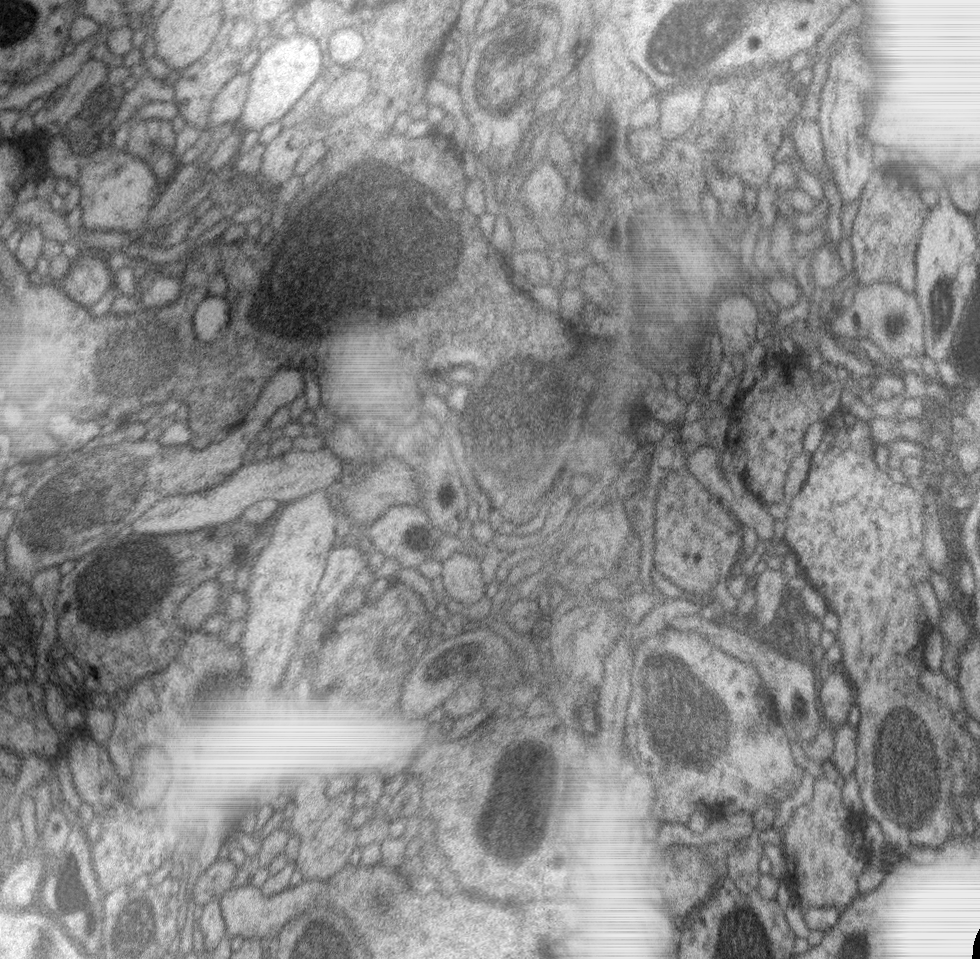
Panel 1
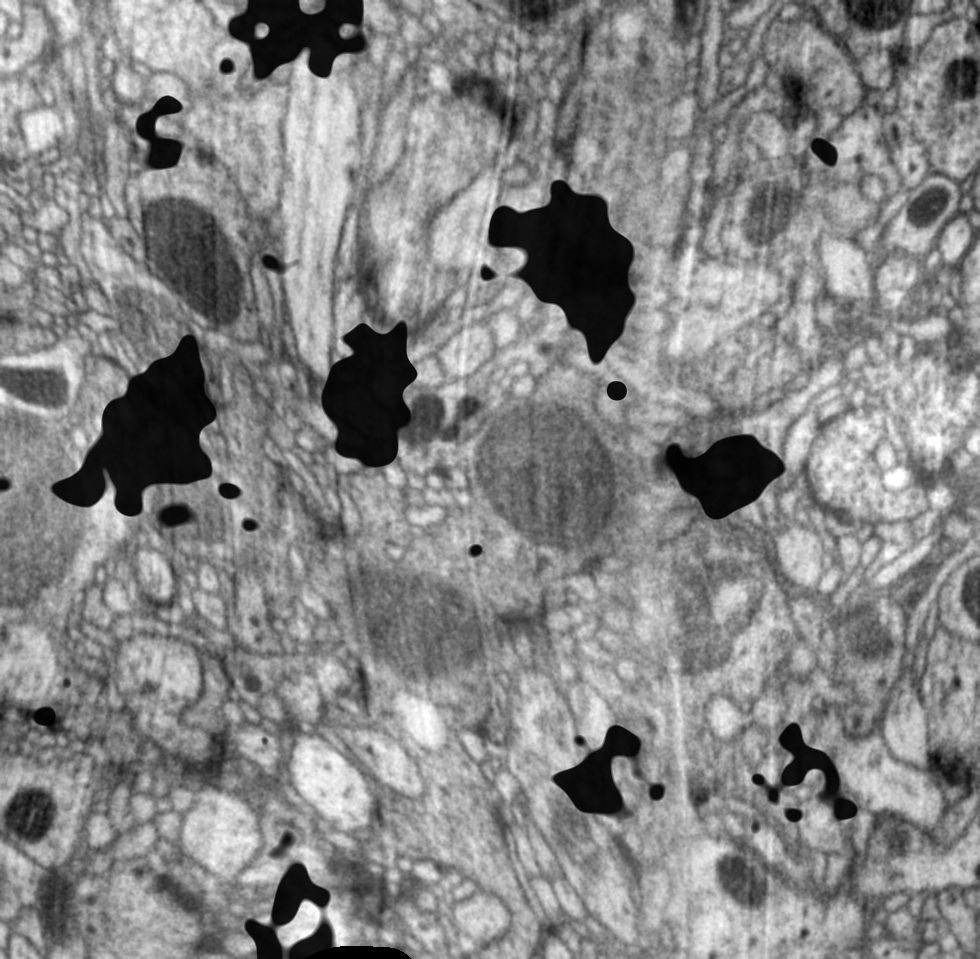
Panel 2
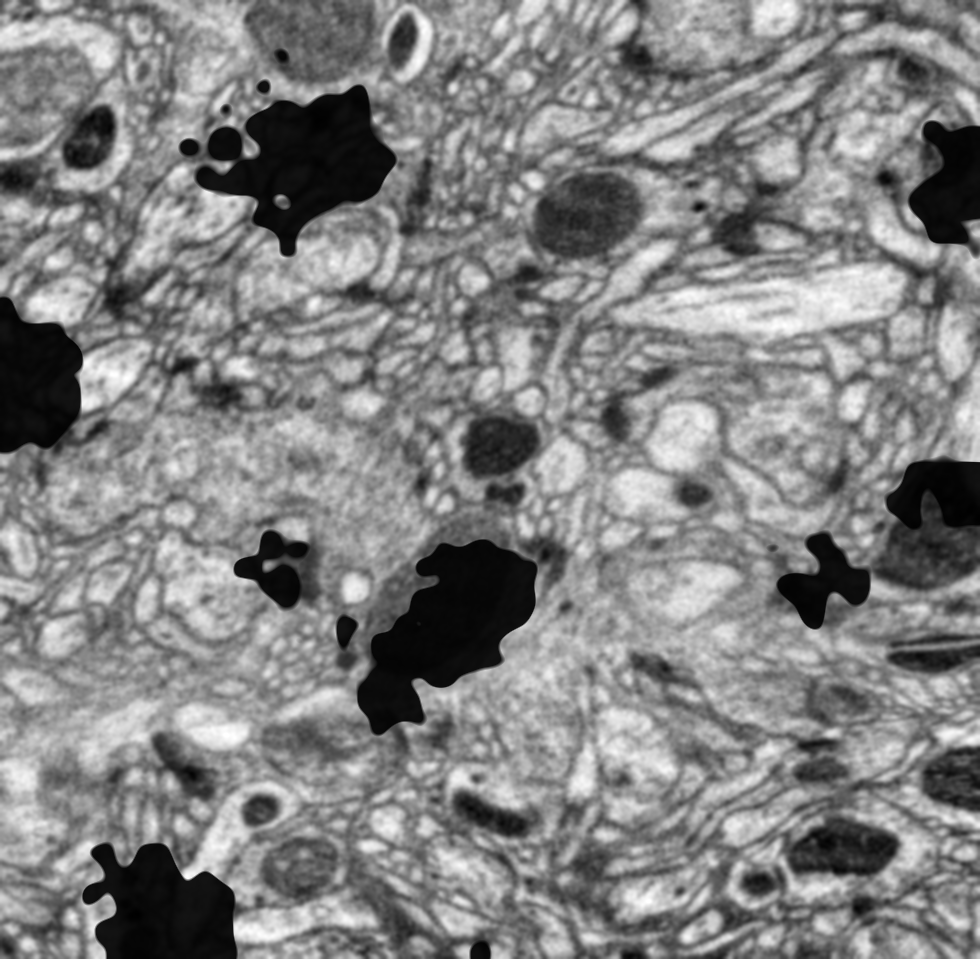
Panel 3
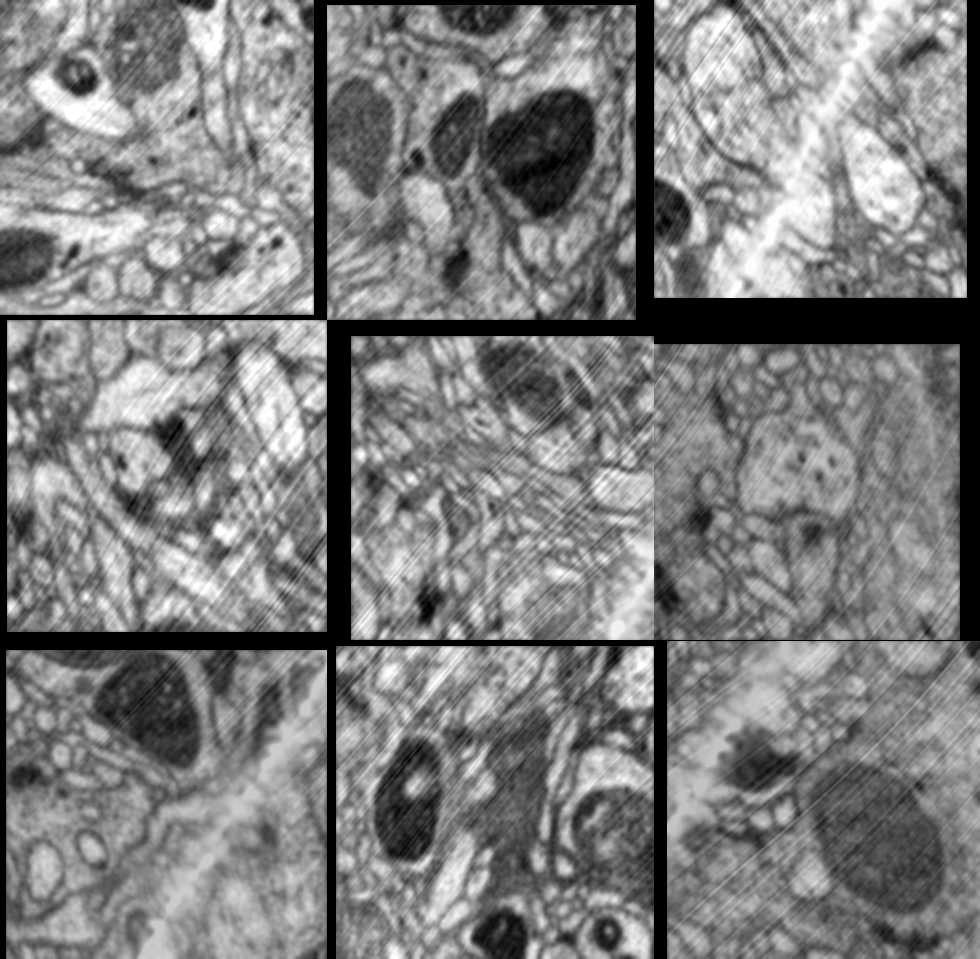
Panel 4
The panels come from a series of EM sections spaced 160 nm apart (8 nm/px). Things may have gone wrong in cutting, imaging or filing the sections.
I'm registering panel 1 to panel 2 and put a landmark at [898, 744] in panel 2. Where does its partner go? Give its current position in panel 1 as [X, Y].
[841, 182]

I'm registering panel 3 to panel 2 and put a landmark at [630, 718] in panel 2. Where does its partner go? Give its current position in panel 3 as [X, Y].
[215, 683]

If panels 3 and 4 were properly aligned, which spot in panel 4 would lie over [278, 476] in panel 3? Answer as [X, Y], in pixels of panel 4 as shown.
[696, 409]

